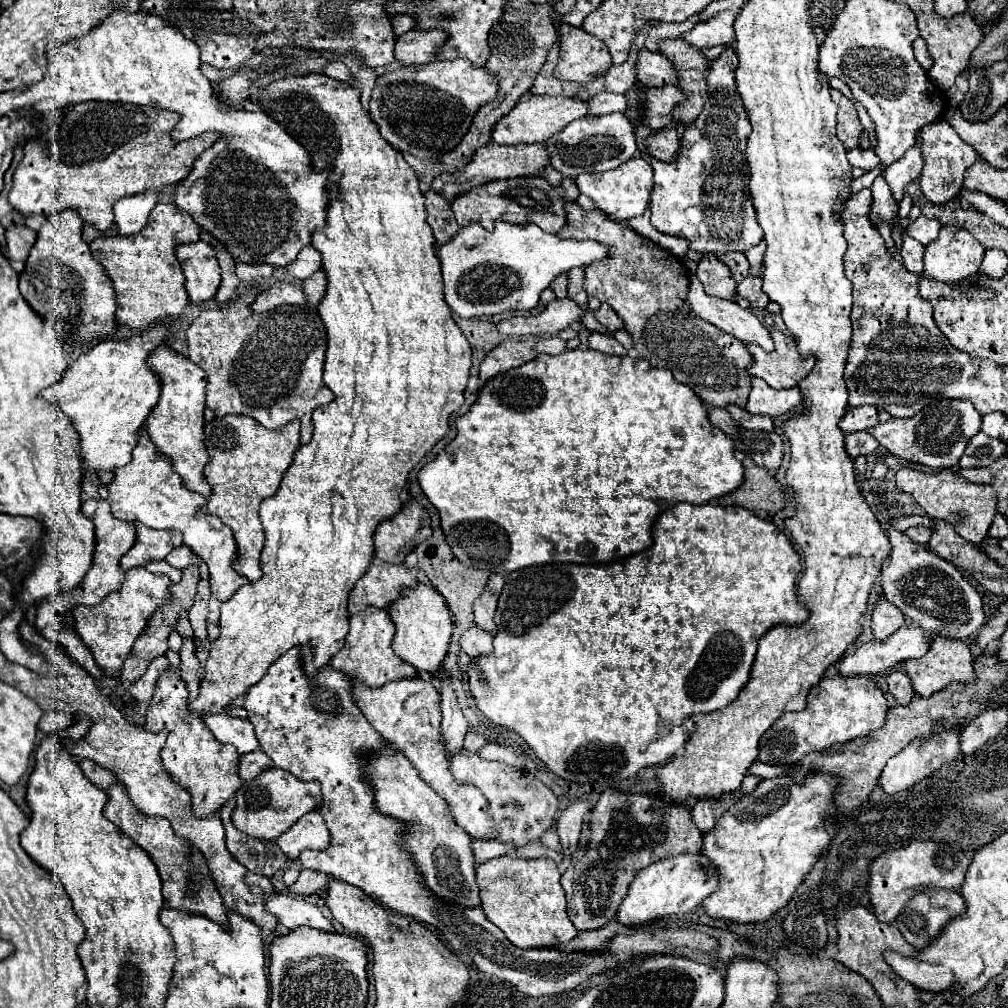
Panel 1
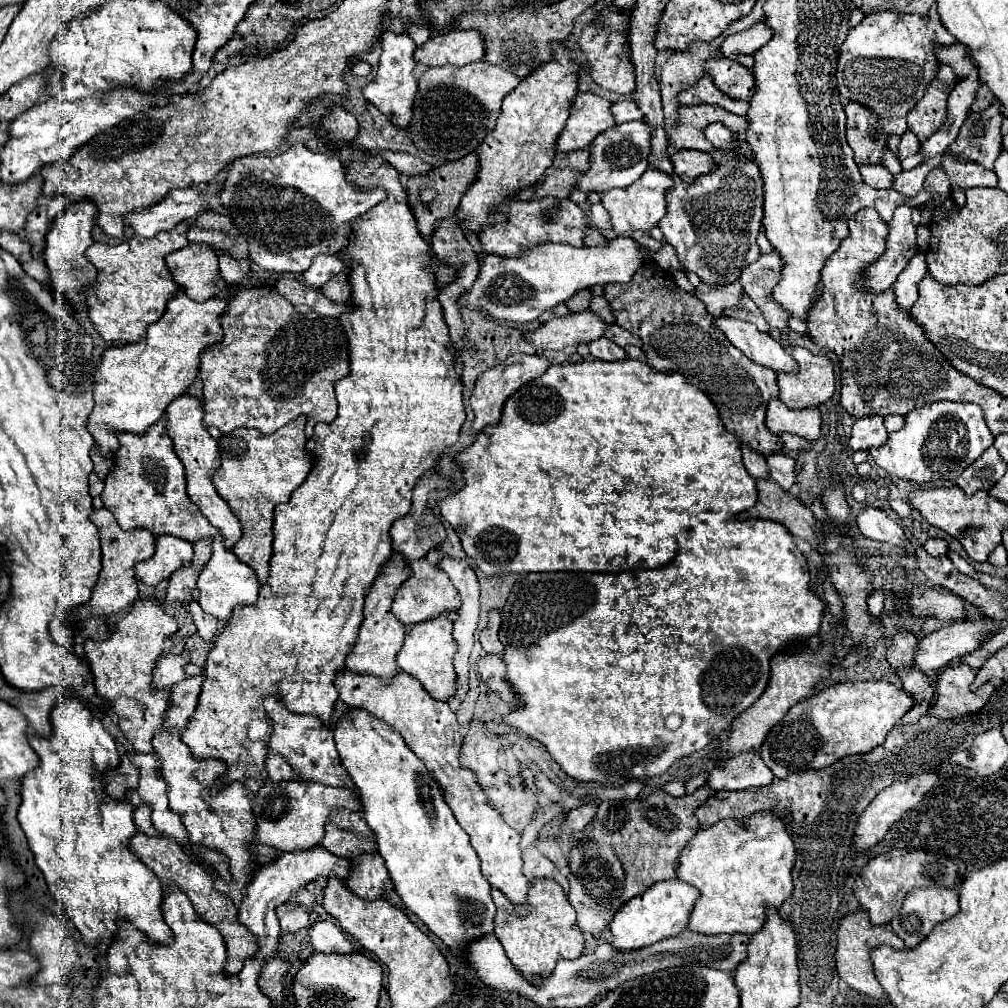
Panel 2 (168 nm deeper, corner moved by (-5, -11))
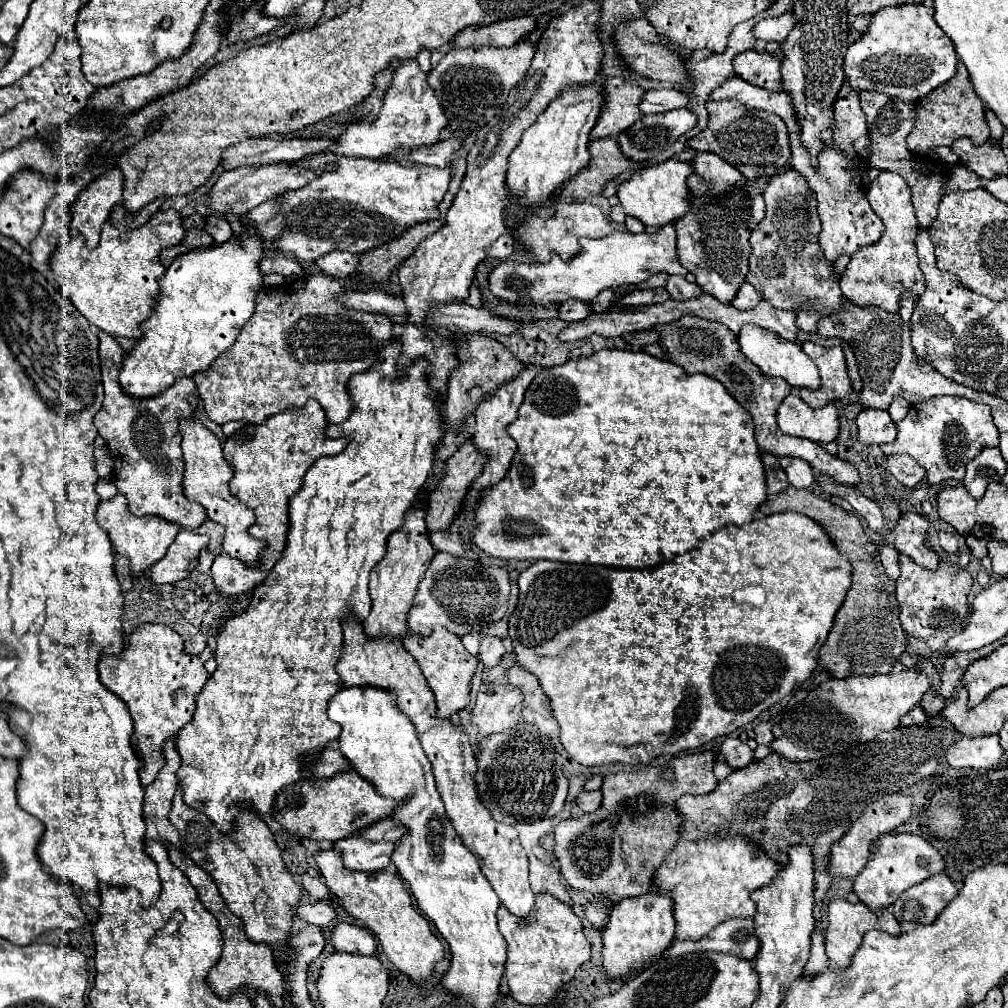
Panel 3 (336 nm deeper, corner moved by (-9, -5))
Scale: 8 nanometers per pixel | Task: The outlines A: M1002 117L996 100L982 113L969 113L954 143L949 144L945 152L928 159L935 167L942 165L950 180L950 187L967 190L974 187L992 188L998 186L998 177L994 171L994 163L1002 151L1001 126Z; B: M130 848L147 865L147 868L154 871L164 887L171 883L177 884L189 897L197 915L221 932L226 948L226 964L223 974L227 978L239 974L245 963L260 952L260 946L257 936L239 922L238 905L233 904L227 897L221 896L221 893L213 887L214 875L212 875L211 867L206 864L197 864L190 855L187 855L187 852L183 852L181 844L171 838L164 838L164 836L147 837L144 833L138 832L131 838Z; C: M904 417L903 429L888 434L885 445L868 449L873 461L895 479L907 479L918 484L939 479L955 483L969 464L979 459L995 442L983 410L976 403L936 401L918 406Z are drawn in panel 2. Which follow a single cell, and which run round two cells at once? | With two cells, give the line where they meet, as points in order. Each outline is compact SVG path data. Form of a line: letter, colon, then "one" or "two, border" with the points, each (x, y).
A: two, border (941, 164), (945, 158), (950, 157), (962, 163), (976, 163), (983, 168), (993, 170)
B: one
C: one

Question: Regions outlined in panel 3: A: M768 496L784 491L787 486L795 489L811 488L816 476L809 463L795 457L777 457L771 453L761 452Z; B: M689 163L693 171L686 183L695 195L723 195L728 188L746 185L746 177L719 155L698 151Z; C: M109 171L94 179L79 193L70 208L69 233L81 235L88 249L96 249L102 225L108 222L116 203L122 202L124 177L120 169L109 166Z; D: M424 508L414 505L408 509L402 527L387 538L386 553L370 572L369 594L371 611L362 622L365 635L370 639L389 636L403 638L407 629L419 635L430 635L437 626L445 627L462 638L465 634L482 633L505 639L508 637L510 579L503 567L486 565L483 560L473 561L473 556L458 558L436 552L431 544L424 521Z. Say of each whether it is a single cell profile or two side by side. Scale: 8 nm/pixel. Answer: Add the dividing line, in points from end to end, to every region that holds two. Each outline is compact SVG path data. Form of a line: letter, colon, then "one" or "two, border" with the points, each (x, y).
A: two, border (780, 458), (779, 464), (790, 485)
B: one
C: one
D: two, border (435, 551), (417, 584), (412, 604), (407, 613), (406, 623), (408, 628)

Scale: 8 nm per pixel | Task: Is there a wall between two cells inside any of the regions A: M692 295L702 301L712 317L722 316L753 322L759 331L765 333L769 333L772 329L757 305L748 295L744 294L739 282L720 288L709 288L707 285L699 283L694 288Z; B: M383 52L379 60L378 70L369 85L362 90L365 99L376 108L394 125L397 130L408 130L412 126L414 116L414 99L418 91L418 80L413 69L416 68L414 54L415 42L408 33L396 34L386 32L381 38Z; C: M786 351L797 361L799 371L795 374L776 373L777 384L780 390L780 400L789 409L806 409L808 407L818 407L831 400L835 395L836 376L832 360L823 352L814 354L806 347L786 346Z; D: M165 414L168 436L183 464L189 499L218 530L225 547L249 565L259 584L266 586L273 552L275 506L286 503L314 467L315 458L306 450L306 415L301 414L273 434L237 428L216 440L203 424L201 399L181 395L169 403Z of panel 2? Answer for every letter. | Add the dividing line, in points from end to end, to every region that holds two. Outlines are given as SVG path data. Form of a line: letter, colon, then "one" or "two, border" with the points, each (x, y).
A: two, border (743, 293), (738, 304), (725, 309), (721, 315)
B: one
C: one
D: two, border (218, 440), (220, 465), (212, 474), (211, 482), (240, 523), (242, 534), (232, 549)

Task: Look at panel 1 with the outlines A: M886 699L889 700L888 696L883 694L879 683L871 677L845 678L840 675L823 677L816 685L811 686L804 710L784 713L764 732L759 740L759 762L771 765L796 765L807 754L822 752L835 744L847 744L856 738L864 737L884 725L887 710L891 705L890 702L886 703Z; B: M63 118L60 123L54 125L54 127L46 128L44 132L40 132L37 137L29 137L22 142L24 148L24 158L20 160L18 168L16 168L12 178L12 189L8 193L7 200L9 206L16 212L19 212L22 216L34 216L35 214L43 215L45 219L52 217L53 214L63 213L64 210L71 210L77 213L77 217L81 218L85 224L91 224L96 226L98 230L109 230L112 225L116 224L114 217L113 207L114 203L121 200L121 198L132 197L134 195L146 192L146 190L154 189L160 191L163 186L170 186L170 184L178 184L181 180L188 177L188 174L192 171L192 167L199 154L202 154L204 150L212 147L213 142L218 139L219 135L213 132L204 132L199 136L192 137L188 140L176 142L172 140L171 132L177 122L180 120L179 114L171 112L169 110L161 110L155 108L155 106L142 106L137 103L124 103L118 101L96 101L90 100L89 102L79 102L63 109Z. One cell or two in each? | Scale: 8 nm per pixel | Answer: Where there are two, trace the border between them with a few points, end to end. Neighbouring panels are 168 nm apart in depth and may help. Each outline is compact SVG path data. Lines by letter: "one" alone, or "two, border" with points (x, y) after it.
A: one
B: one

